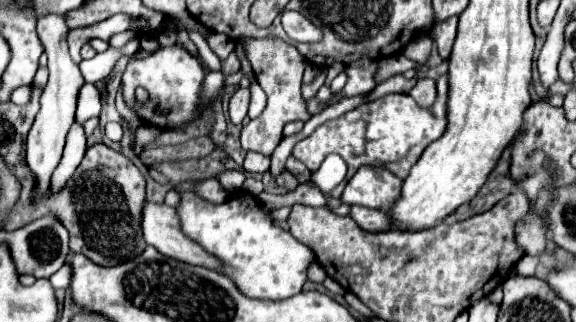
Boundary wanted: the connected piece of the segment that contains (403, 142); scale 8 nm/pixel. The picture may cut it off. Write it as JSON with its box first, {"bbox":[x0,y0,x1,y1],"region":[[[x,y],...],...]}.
{"bbox":[292,76,448,178],"region":[[[440,76],[438,78],[438,100],[434,102],[432,108],[420,108],[410,94],[386,94],[370,104],[360,104],[358,108],[342,114],[336,120],[328,120],[322,126],[318,126],[308,138],[304,138],[302,142],[298,142],[292,150],[292,154],[302,160],[310,172],[316,172],[320,168],[320,164],[324,162],[324,158],[328,154],[338,154],[344,158],[344,162],[348,164],[348,174],[352,176],[360,166],[384,166],[390,172],[394,172],[398,178],[406,178],[410,168],[418,162],[420,154],[424,152],[424,148],[428,144],[432,144],[434,140],[438,140],[444,132],[446,132],[446,110],[448,110],[448,76]]]}

